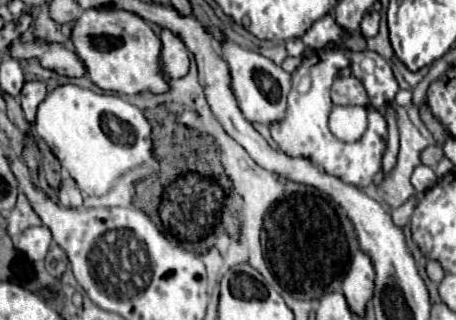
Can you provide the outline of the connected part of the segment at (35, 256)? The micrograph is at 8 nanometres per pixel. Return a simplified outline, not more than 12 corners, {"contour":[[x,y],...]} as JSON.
{"contour":[[47,226],[27,228],[17,250],[43,260],[51,244]]}

